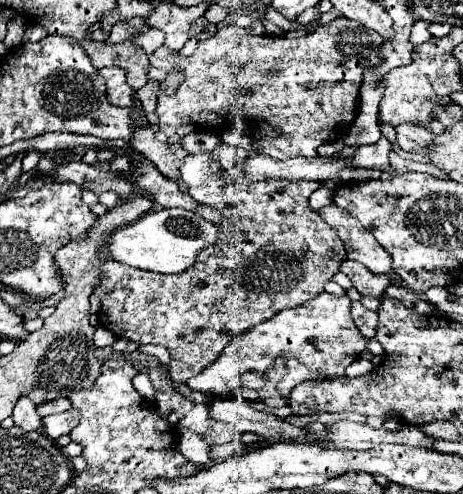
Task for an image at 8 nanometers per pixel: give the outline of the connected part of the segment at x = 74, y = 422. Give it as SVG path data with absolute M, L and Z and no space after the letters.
M70 408L66 412L60 412L60 414L52 414L52 416L46 416L44 420L44 432L50 436L50 438L60 438L62 434L70 434L70 430L74 426L78 426L80 422L80 414L76 408Z

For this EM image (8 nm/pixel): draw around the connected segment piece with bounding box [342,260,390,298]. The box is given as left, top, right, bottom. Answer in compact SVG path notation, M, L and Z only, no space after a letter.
M346 260L342 262L342 272L346 272L354 284L354 288L358 288L358 292L362 296L370 296L370 298L380 298L384 288L390 284L388 276L378 276L372 274L368 268L358 266L358 262Z

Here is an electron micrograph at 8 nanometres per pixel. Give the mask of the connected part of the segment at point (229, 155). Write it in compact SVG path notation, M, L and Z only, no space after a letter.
M220 143L212 151L212 158L218 162L225 170L230 169L235 165L236 161L236 148L226 143Z

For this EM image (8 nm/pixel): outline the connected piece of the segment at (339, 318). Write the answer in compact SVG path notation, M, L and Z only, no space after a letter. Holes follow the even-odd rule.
M322 292L296 308L286 308L274 318L234 336L222 356L198 376L190 378L186 386L198 392L208 392L214 398L236 396L246 402L260 402L266 398L288 396L294 386L312 380L314 374L344 376L344 370L366 348L366 338L356 328L350 308L352 302L346 294L334 296L328 292ZM276 358L286 362L286 374L282 380L270 382L268 370L272 370Z

